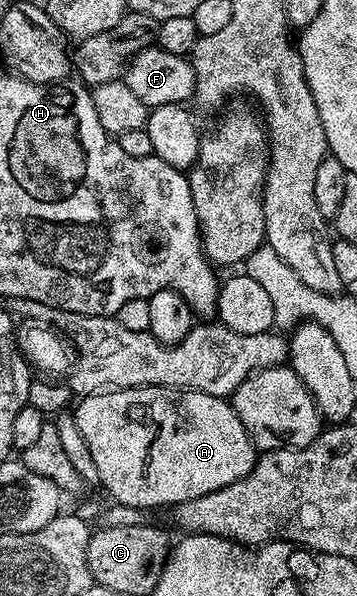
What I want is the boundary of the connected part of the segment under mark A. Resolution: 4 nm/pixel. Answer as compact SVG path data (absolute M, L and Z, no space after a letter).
M157 386L130 388L129 390L117 390L109 394L82 397L74 405L73 415L77 422L77 427L81 429L81 438L85 438L85 446L89 446L89 454L93 454L93 462L97 462L97 474L99 475L101 488L104 488L112 496L110 499L114 503L124 504L130 508L140 510L163 508L166 504L174 506L183 502L189 502L195 498L201 498L205 494L213 494L215 490L221 490L225 486L245 478L245 474L249 474L249 470L257 459L257 449L251 442L251 435L245 430L241 418L237 418L235 407L232 406L230 399L214 396L213 394L177 388L158 388Z

